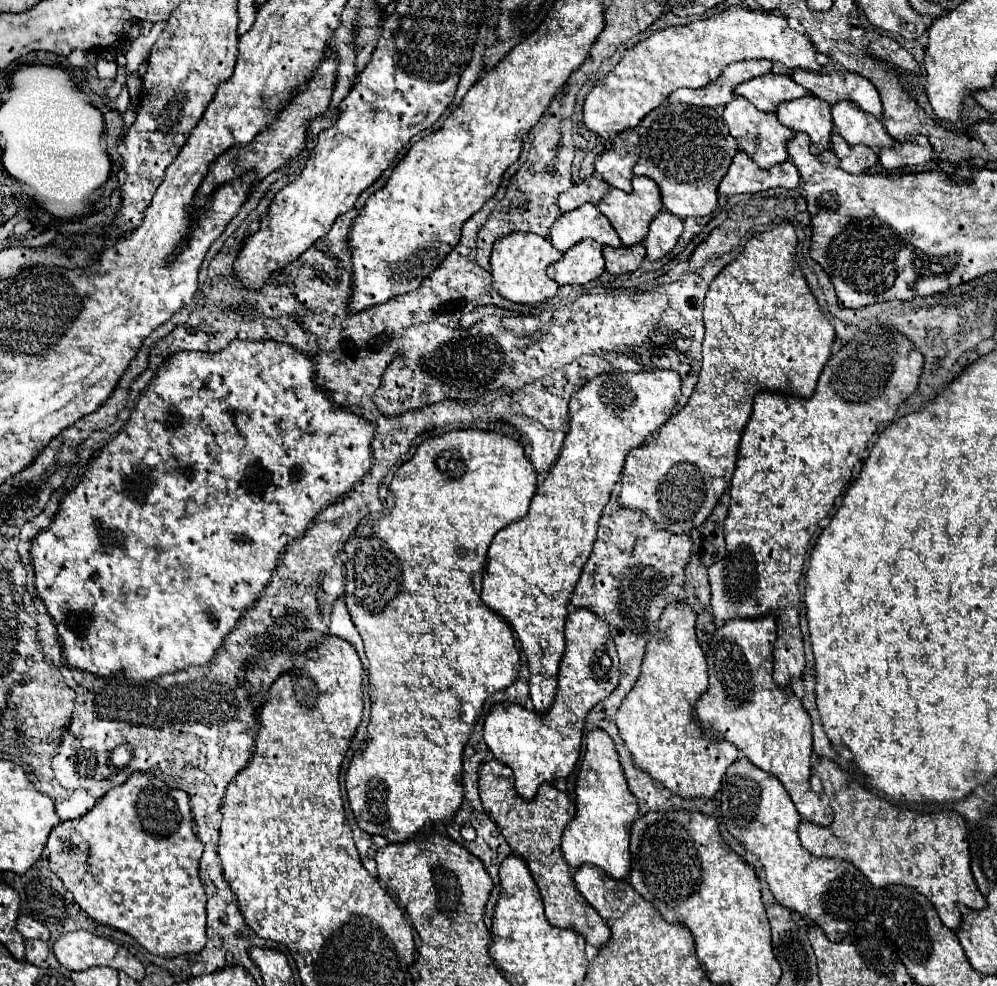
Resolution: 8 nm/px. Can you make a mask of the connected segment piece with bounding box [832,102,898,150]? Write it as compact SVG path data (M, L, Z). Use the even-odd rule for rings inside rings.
M838 102L832 106L832 118L838 134L842 134L848 144L866 144L876 150L898 146L882 122L870 114L864 114L860 108L856 108L856 104Z

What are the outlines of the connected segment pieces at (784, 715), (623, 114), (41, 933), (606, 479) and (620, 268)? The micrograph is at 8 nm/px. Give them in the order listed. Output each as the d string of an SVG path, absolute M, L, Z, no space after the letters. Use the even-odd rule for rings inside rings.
M764 616L758 620L728 620L722 628L716 630L716 634L710 640L710 648L706 652L708 660L708 676L710 686L706 694L696 704L698 720L704 728L704 732L716 732L718 738L728 740L734 744L746 758L758 766L760 770L776 776L786 792L790 794L792 802L796 804L796 810L800 816L812 824L818 826L830 826L832 824L832 808L824 804L810 788L810 774L812 774L812 722L806 714L802 702L794 696L792 688L778 690L778 686L772 680L772 650L776 640L776 622L774 616Z
M740 6L686 26L658 30L634 48L626 50L618 66L606 74L586 96L584 124L594 134L610 140L612 136L634 128L650 110L658 108L676 88L704 88L718 80L722 70L738 60L770 60L788 68L820 70L816 50L810 38L788 26L784 16L774 12L754 12Z
M20 916L20 918L18 918L18 926L16 926L16 928L18 928L18 932L20 932L26 940L38 938L38 940L48 942L48 938L50 938L48 928L46 928L44 924L40 924L40 922L32 920L30 916Z
M672 370L654 372L612 372L592 378L570 400L570 428L564 438L562 452L532 498L528 514L500 530L490 548L482 582L482 602L498 616L502 616L514 630L528 658L530 668L530 698L534 710L544 714L556 698L558 666L564 654L564 624L572 590L582 574L582 568L594 548L600 512L610 500L612 488L622 478L622 468L628 452L644 444L644 440L662 428L672 416L680 398L680 376Z
M642 244L630 246L630 248L604 248L604 260L606 260L606 272L608 274L626 274L638 270L642 260L646 258L646 250Z

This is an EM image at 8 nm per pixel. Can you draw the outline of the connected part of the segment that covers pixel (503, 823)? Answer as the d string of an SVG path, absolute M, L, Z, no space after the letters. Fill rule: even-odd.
M490 760L480 766L478 784L480 784L480 800L486 814L496 822L514 854L526 860L532 878L540 888L548 922L556 928L566 928L582 934L586 942L596 950L604 948L610 942L610 930L606 922L598 916L598 912L576 890L572 872L560 848L564 828L570 824L570 818L576 816L574 802L564 792L560 792L550 784L542 784L536 798L532 802L524 802L514 788L512 770L498 760Z

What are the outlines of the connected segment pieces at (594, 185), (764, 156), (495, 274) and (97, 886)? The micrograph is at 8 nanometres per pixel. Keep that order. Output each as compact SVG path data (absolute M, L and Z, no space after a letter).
M590 176L578 184L574 184L570 190L562 192L558 198L562 214L582 206L582 204L600 204L600 200L608 194L610 186L604 180L598 180L596 176Z
M740 96L740 98L734 98L730 104L726 104L722 116L730 128L732 138L738 144L738 150L746 152L756 164L760 164L760 168L770 168L774 164L786 162L786 158L788 158L786 144L794 138L796 132L786 128L784 124L780 124L780 120L774 112L762 112L754 104L750 104L746 98Z
M526 232L508 234L502 240L498 240L492 248L490 256L492 284L498 290L498 294L510 302L538 304L546 298L556 296L558 292L558 284L546 276L546 268L558 258L562 258L562 252L558 252L546 238L538 234L526 234Z
M134 772L82 818L56 824L46 848L50 852L50 870L64 882L76 904L92 920L130 934L148 952L164 958L200 952L206 944L206 894L198 878L198 860L204 844L192 830L188 794L184 790L172 790L150 774Z

